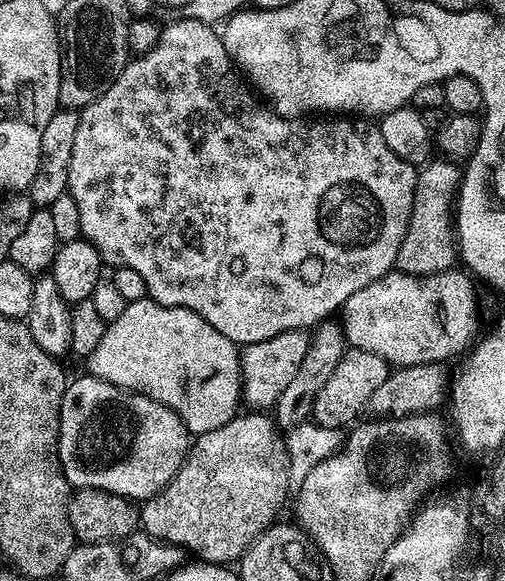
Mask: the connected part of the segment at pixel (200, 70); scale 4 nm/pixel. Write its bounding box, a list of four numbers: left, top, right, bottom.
[67,16,419,347]

